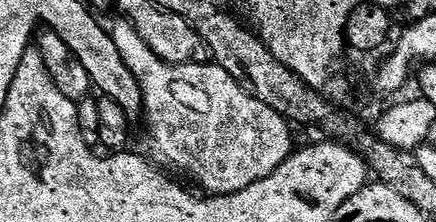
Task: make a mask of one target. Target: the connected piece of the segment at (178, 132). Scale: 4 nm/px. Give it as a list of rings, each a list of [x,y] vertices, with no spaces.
[[[118,17],[117,23],[111,26],[111,33],[115,40],[115,48],[119,48],[119,56],[123,56],[123,64],[127,64],[127,68],[131,68],[131,72],[135,76],[135,80],[139,80],[141,91],[145,97],[144,117],[149,117],[149,130],[153,133],[153,142],[161,149],[161,154],[173,166],[178,166],[185,174],[190,174],[199,185],[202,191],[214,194],[234,194],[243,188],[247,188],[251,184],[255,184],[255,180],[263,180],[267,176],[271,176],[271,172],[275,172],[275,168],[279,168],[279,164],[283,164],[288,160],[289,155],[295,149],[293,143],[293,134],[290,123],[279,112],[275,112],[271,108],[267,108],[267,104],[263,104],[259,100],[252,98],[247,92],[243,92],[243,88],[239,88],[239,84],[227,72],[223,72],[223,68],[216,64],[208,64],[209,66],[201,66],[202,64],[190,64],[188,66],[172,66],[170,62],[164,62],[159,56],[155,56],[155,52],[151,50],[143,40],[143,36],[139,36],[139,32],[135,32],[135,28],[126,18]]]

